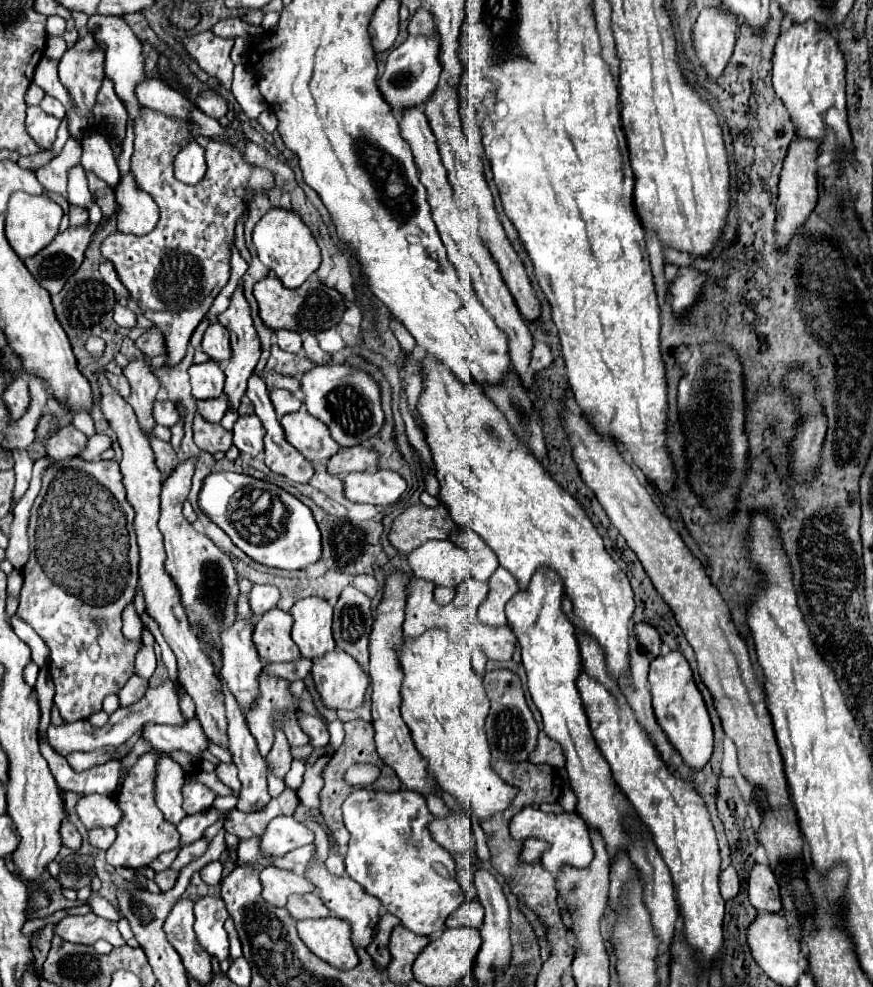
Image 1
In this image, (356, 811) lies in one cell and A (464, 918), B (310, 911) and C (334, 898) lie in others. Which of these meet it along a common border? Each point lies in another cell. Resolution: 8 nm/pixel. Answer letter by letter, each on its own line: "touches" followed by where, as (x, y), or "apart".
A: touches (454, 911)
B: apart
C: touches (365, 891)

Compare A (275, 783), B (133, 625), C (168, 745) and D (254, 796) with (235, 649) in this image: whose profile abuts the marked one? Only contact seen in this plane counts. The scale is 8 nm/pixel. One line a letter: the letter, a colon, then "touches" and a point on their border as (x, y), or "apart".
A: apart
B: apart
C: apart
D: touches (234, 698)

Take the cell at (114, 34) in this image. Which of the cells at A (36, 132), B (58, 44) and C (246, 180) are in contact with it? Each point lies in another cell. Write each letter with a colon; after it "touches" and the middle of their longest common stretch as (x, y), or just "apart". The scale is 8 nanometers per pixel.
A: apart
B: apart
C: touches (139, 114)

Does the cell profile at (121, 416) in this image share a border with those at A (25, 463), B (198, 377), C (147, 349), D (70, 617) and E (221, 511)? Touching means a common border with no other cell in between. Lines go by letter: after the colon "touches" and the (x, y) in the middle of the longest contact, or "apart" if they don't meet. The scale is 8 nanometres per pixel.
A: apart
B: apart
C: apart
D: touches (133, 520)
E: apart

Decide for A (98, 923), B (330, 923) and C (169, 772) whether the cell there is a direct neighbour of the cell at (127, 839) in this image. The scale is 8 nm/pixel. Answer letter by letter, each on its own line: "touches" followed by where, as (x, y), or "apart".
A: apart
B: apart
C: touches (154, 794)

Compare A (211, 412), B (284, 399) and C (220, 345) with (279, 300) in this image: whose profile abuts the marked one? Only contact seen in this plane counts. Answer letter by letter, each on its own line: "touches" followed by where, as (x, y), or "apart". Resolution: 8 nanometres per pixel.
A: apart
B: apart
C: apart

